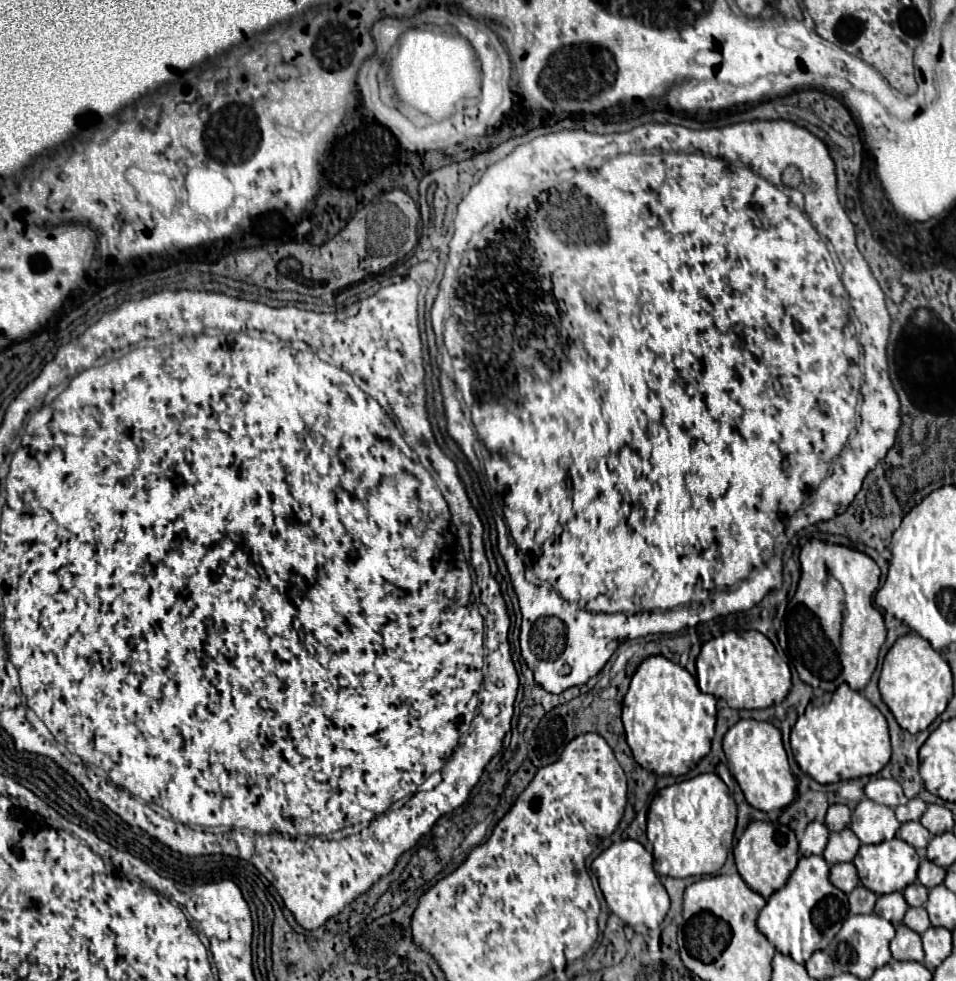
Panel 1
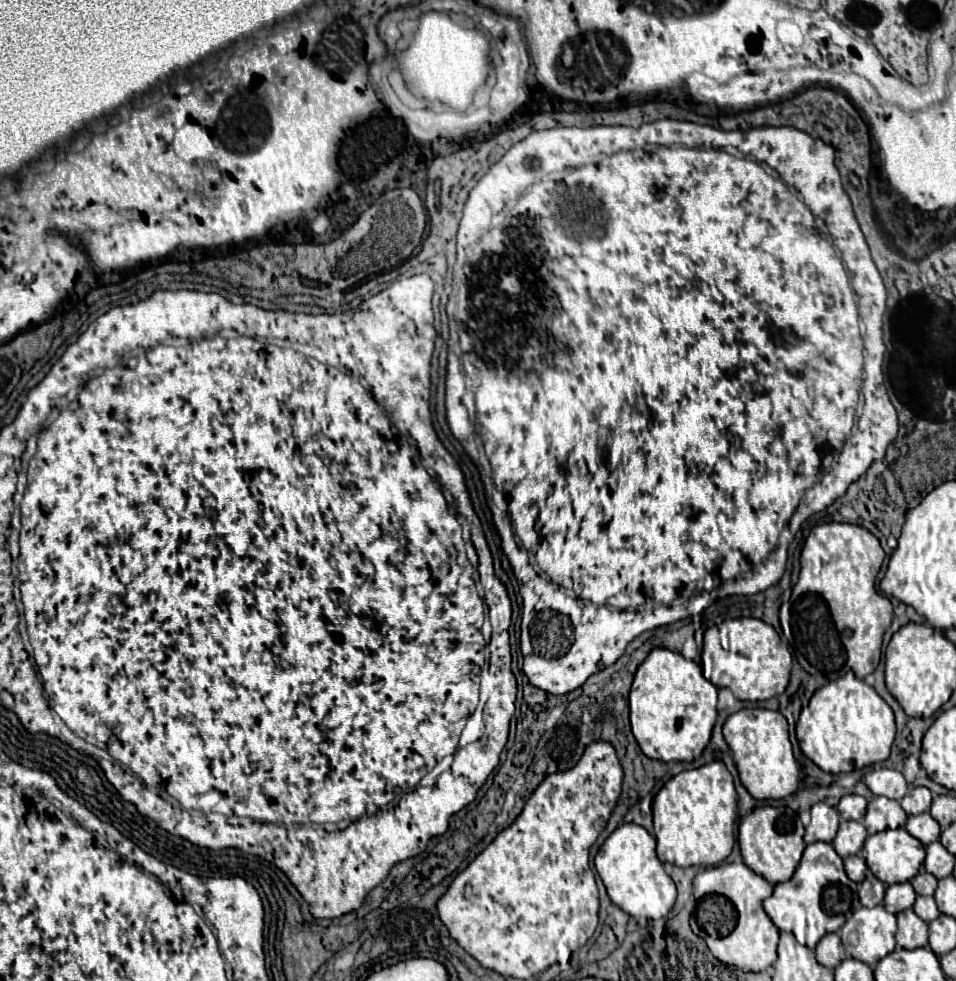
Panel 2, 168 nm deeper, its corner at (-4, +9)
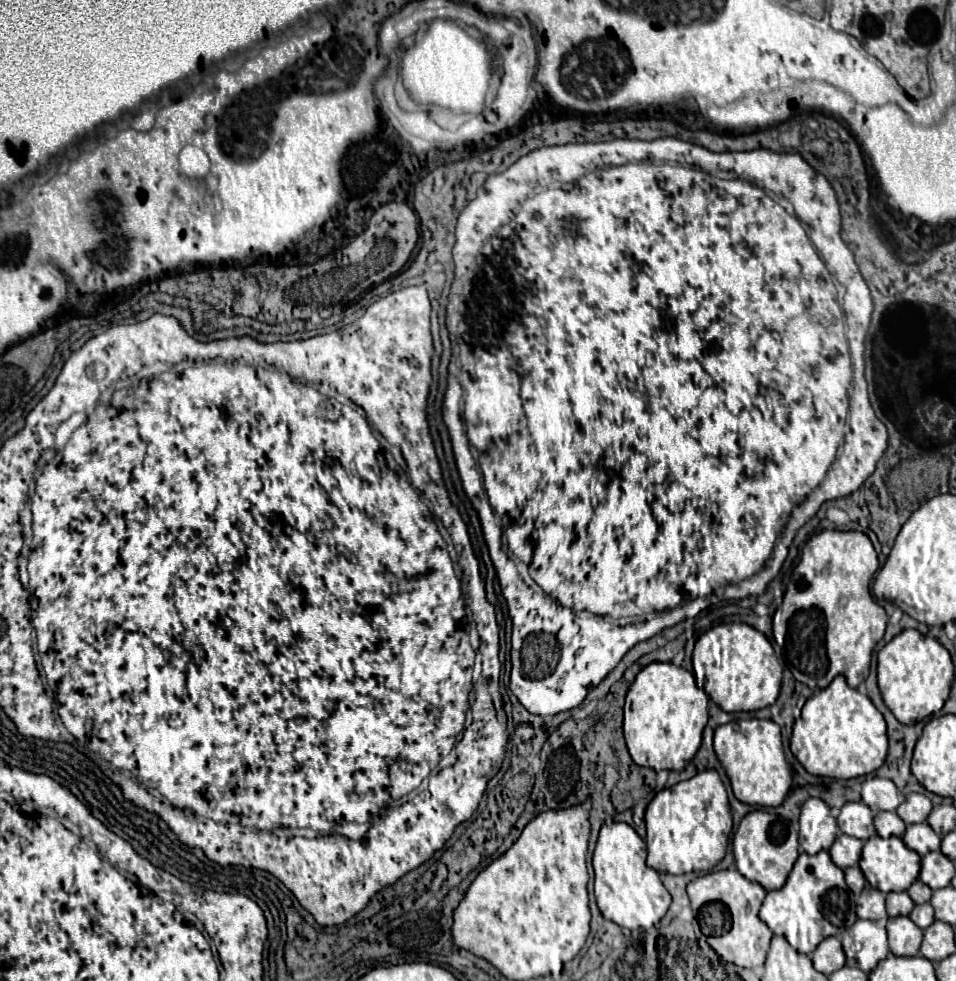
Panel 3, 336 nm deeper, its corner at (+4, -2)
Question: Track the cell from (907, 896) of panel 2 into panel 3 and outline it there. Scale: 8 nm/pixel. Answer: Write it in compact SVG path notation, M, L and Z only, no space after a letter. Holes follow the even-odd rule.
M889 892L887 894L887 914L889 916L907 916L911 914L915 902L907 892Z

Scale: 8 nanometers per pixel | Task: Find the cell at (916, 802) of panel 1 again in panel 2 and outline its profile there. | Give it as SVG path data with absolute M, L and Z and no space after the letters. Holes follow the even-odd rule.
M915 787L911 793L907 793L901 799L901 807L905 809L907 815L925 813L929 805L931 805L931 791L927 787Z

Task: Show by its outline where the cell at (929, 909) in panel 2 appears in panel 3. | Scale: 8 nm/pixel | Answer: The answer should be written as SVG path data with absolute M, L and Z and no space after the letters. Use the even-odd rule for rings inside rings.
M919 904L913 908L913 912L909 914L909 918L919 926L919 928L927 928L935 922L933 918L933 906L931 904Z

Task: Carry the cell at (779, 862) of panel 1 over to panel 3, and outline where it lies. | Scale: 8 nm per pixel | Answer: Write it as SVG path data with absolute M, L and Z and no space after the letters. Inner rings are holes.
M755 810L755 812L749 812L741 820L735 836L732 837L732 849L737 870L747 880L759 882L765 890L779 890L785 884L785 880L799 856L797 830L783 816L779 818L775 814Z

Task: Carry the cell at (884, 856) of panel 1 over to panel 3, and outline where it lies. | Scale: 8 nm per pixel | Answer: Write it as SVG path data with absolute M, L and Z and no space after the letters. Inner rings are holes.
M873 836L865 842L863 846L863 854L861 854L861 870L867 878L867 882L889 894L895 890L907 890L919 876L919 868L921 868L921 856L913 850L909 850L901 838L891 836L891 838L881 838L881 836Z

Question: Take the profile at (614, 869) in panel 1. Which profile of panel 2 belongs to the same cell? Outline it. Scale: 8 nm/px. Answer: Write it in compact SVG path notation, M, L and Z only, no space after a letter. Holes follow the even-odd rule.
M635 823L617 827L595 855L595 869L607 887L611 901L631 917L661 919L665 917L677 897L673 879L665 873L663 863L655 853L655 837Z

